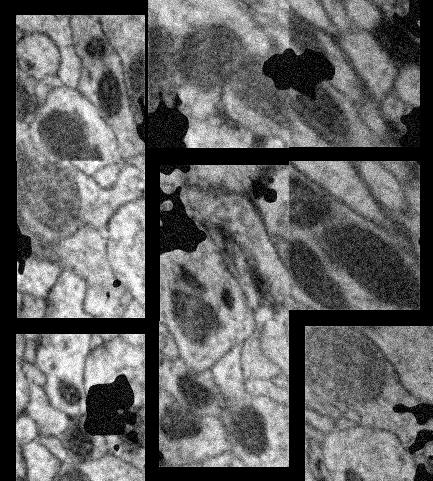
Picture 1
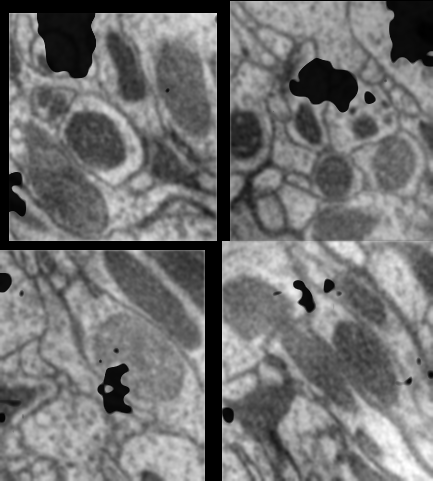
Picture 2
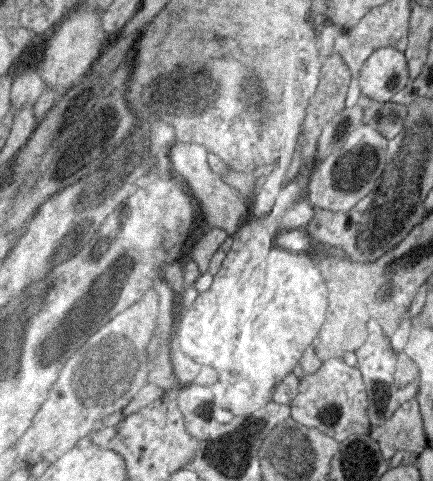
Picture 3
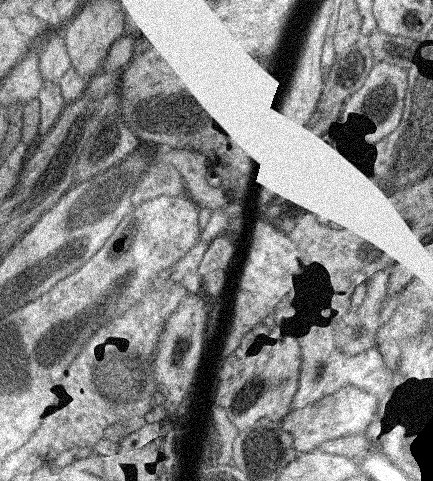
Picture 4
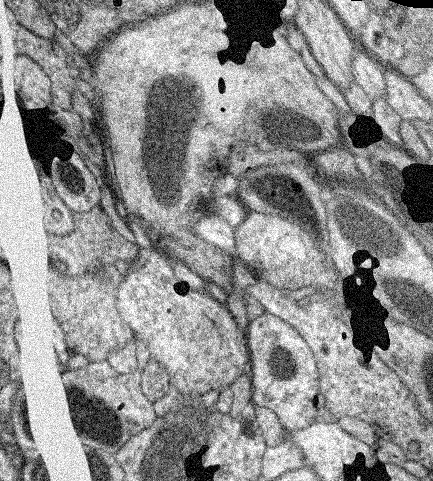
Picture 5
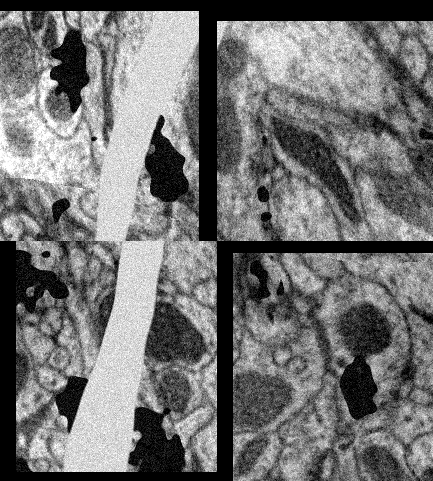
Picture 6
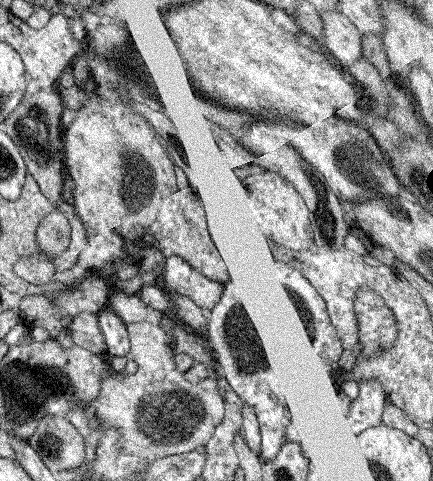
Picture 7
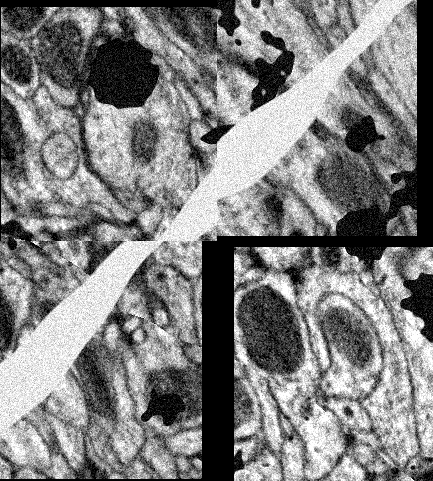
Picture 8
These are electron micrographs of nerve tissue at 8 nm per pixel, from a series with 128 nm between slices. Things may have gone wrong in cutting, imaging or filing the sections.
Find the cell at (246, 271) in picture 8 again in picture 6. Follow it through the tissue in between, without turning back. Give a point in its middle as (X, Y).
(306, 283)

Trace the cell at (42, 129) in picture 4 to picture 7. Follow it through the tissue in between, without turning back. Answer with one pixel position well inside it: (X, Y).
(343, 39)

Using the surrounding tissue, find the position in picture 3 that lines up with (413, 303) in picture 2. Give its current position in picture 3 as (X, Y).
(54, 85)

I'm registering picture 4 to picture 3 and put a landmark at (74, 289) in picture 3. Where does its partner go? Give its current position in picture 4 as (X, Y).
(81, 288)

